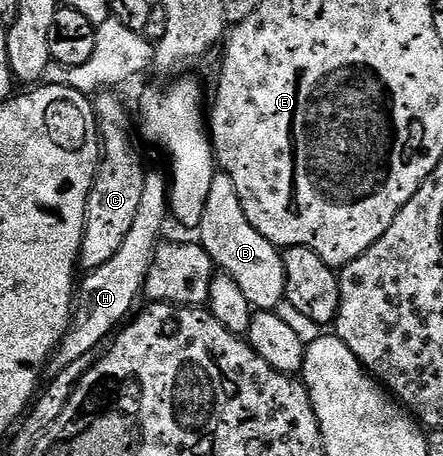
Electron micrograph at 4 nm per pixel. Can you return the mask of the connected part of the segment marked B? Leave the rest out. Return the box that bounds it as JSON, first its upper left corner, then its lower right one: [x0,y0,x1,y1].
[198,172,286,311]

